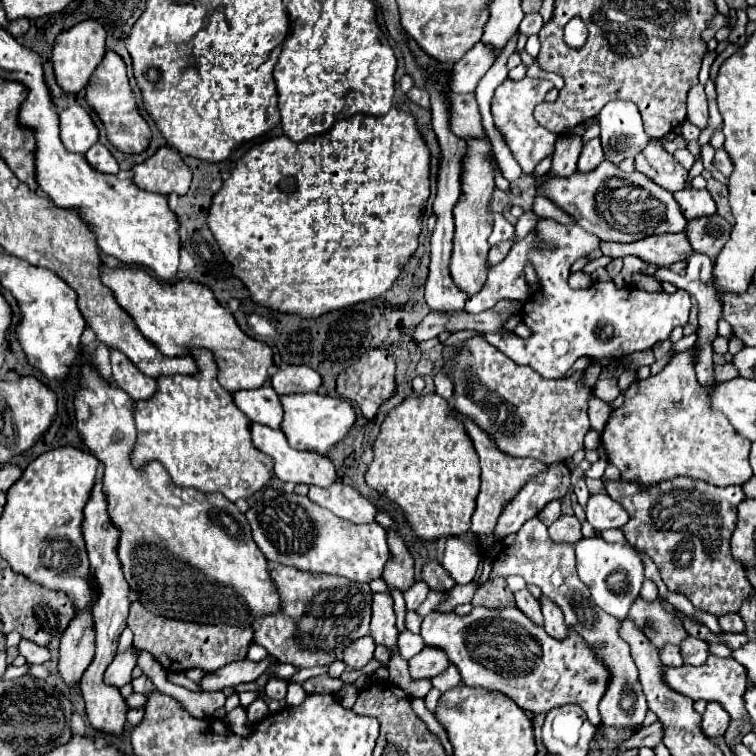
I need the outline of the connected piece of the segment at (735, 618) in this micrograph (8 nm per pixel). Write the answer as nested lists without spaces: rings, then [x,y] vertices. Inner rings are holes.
[[[739,614],[719,616],[719,626],[723,628],[723,632],[728,633],[743,633],[745,630],[743,618]]]

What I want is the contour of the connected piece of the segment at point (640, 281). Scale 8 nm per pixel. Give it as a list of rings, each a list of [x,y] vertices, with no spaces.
[[[645,272],[633,274],[633,286],[641,288],[641,290],[645,290],[645,292],[663,292],[663,286],[661,286],[653,276],[649,276],[649,274],[645,274]]]

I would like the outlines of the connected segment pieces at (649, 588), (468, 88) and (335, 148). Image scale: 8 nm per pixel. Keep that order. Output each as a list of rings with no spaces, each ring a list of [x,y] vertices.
[[[645,578],[645,582],[643,582],[643,588],[641,588],[641,598],[645,598],[645,600],[653,602],[657,596],[659,596],[659,592],[657,592],[657,584],[655,584],[653,580]]]
[[[483,42],[475,44],[459,62],[453,64],[451,76],[449,76],[449,88],[451,92],[475,92],[477,82],[485,76],[485,72],[495,62],[495,56],[491,54],[491,48]]]
[[[391,108],[385,116],[365,116],[357,114],[347,120],[339,120],[329,132],[319,136],[309,136],[303,142],[293,142],[287,136],[277,136],[255,144],[241,160],[237,160],[231,176],[223,182],[221,190],[213,196],[211,208],[207,212],[207,226],[213,232],[223,258],[231,264],[233,276],[239,278],[251,292],[253,302],[279,310],[283,314],[297,314],[303,318],[317,318],[331,310],[349,308],[353,304],[373,300],[387,292],[397,280],[401,268],[407,264],[411,254],[417,250],[417,238],[421,232],[421,216],[427,204],[429,190],[429,148],[425,146],[421,134],[417,132],[415,118],[397,108]]]

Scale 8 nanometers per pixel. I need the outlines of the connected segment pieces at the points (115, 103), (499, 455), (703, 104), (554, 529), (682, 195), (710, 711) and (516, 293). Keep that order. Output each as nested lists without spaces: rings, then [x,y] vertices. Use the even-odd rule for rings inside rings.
[[[111,50],[105,54],[105,58],[101,60],[99,68],[93,72],[93,76],[85,88],[85,100],[97,112],[101,122],[105,124],[107,138],[117,150],[121,150],[125,154],[141,154],[149,146],[151,130],[149,130],[149,124],[141,118],[141,114],[137,110],[133,92],[129,88],[127,72],[125,72],[125,62],[119,54],[111,52]]]
[[[455,408],[451,410],[451,416],[455,416],[459,422],[463,422],[469,438],[473,440],[473,448],[475,448],[479,460],[481,460],[481,492],[479,492],[479,498],[477,498],[477,508],[475,508],[475,514],[473,514],[471,532],[475,532],[479,538],[483,536],[487,540],[487,536],[491,536],[493,526],[497,524],[497,518],[499,518],[505,502],[511,500],[513,496],[517,496],[519,488],[523,488],[523,484],[527,484],[531,478],[535,478],[537,474],[543,474],[547,470],[547,464],[543,464],[535,458],[507,456],[505,452],[495,448],[495,442],[487,436],[487,432],[483,432],[479,428],[479,424],[475,424],[473,420],[467,420],[467,416],[463,416]]]
[[[701,84],[693,86],[689,90],[689,96],[687,96],[687,120],[691,124],[695,124],[699,130],[707,128],[707,120],[709,120],[707,96],[705,96],[705,90],[703,90]]]
[[[563,514],[549,526],[549,536],[551,536],[553,542],[575,544],[579,538],[583,538],[581,522],[575,516],[565,516]]]
[[[679,190],[673,196],[679,200],[681,212],[687,220],[715,214],[715,202],[707,190]]]
[[[709,702],[707,710],[701,720],[701,730],[707,734],[707,738],[717,738],[723,736],[729,726],[729,714],[723,710],[719,702]]]
[[[533,228],[523,240],[515,242],[503,262],[489,270],[487,282],[483,290],[475,296],[469,296],[465,310],[471,314],[479,314],[483,310],[493,308],[499,300],[519,300],[525,302],[529,298],[527,282],[525,282],[525,264],[529,264],[529,252],[533,248],[541,248],[541,240],[537,238],[537,230]]]

